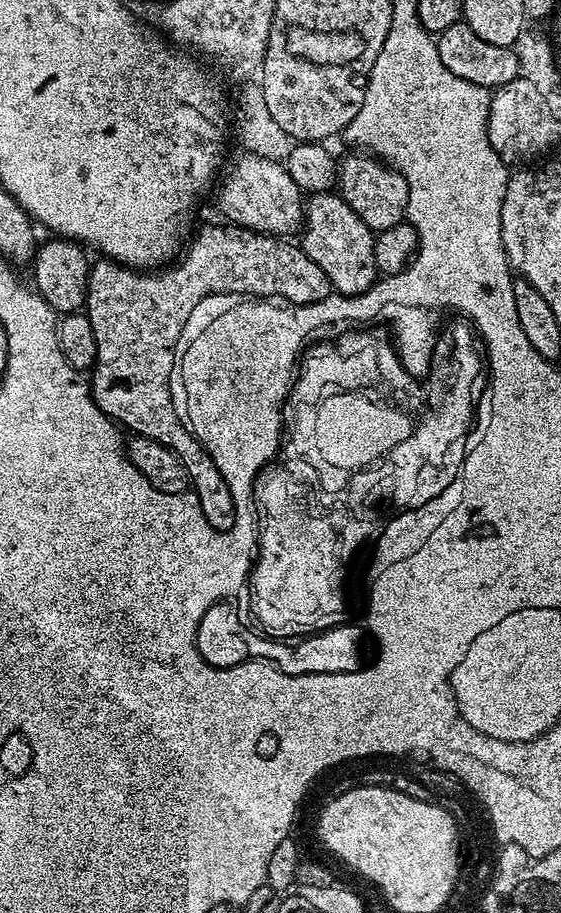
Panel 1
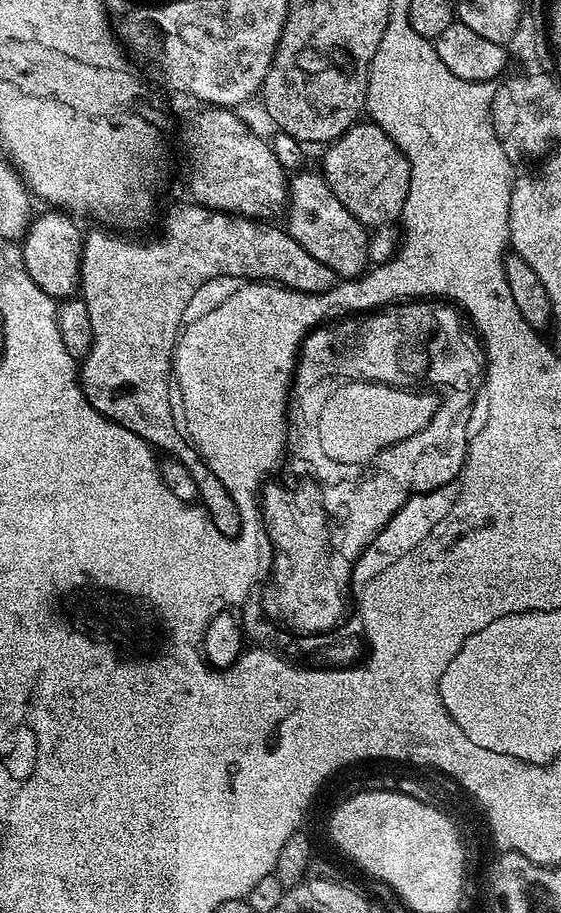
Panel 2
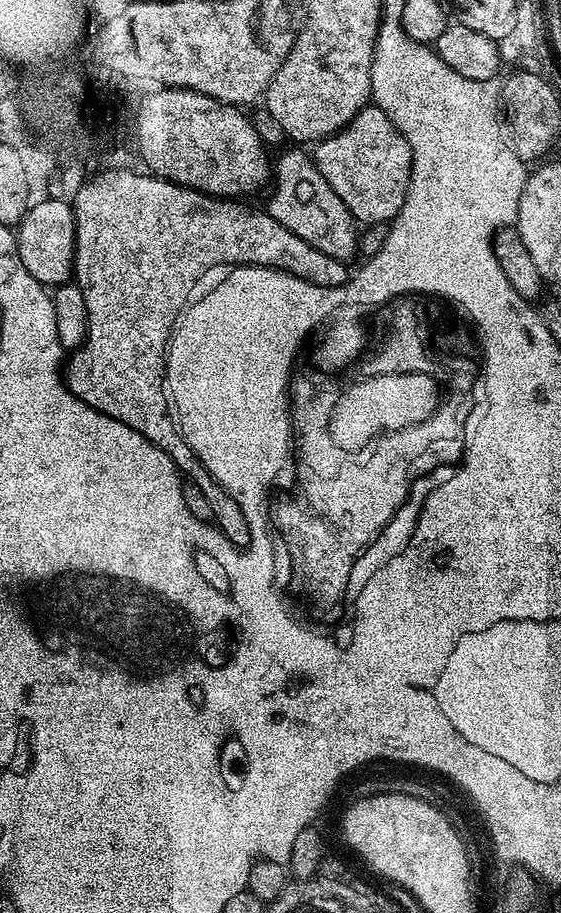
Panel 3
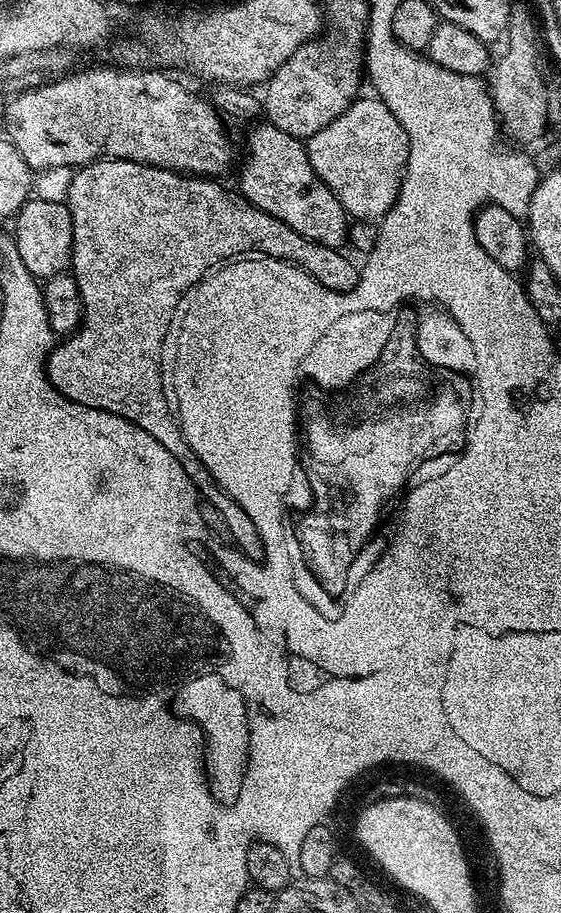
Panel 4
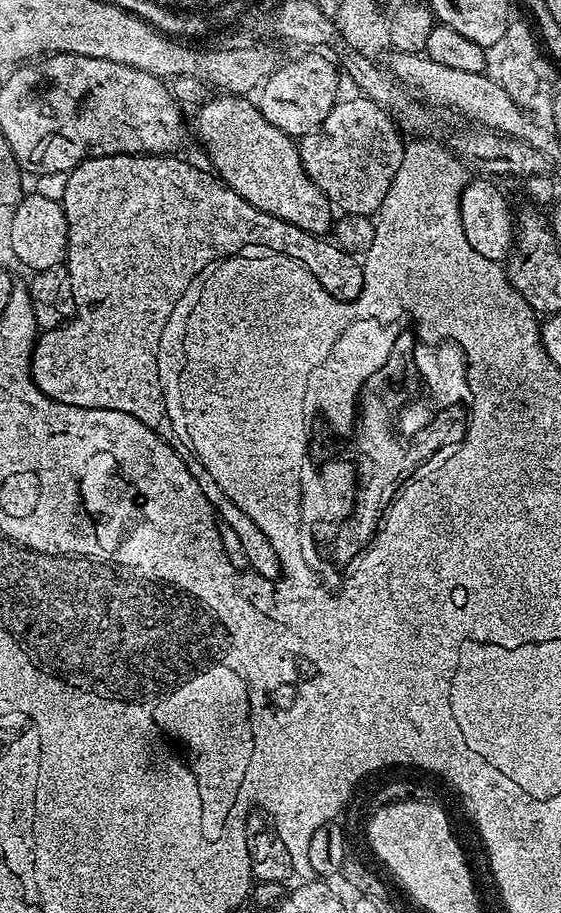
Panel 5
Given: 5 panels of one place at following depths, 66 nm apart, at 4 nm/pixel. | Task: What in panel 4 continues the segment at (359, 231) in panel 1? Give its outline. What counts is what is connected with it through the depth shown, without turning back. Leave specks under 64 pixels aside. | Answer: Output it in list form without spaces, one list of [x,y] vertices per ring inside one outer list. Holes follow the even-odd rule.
[[[260,122],[248,136],[248,153],[244,156],[244,165],[240,168],[240,185],[238,191],[250,204],[290,226],[290,230],[298,230],[302,238],[310,238],[310,242],[318,242],[322,246],[343,249],[349,243],[350,217],[344,211],[342,202],[318,178],[314,166],[310,166],[310,158],[305,141],[298,136],[291,136],[278,130],[272,124]]]

